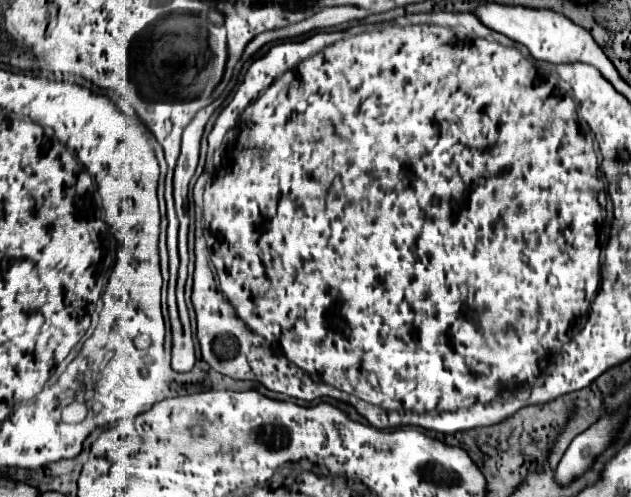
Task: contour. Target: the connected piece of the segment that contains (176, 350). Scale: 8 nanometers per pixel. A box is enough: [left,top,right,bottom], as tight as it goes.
[170,304,196,372]

